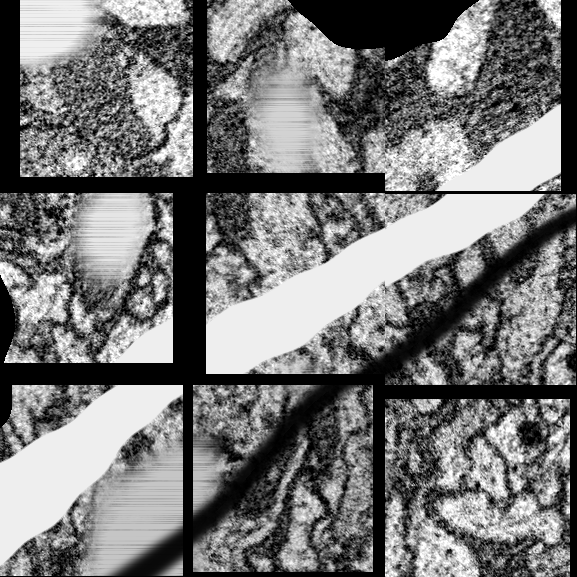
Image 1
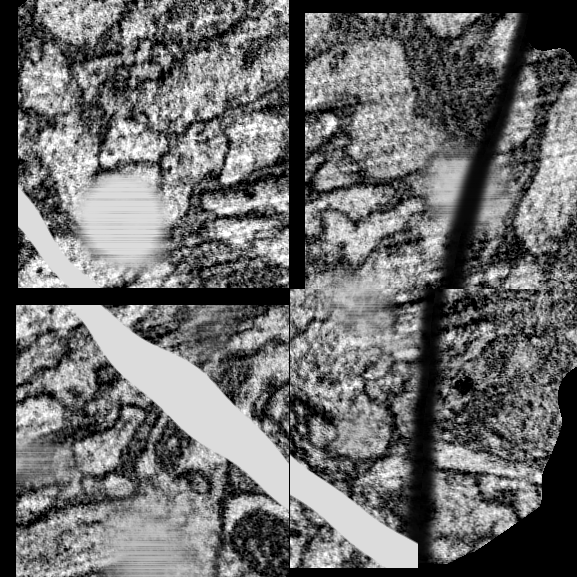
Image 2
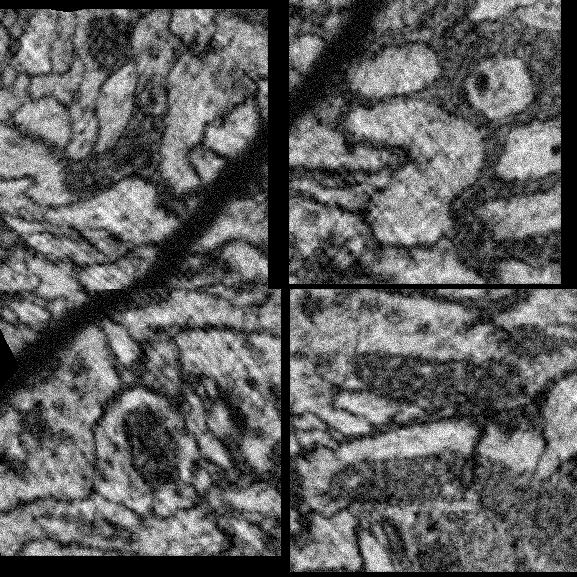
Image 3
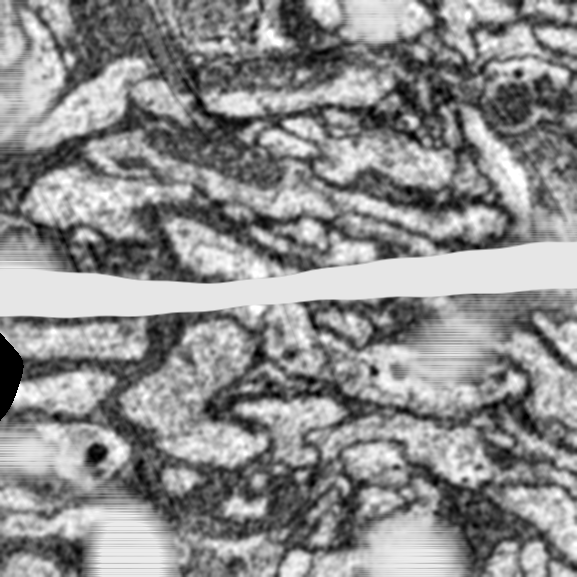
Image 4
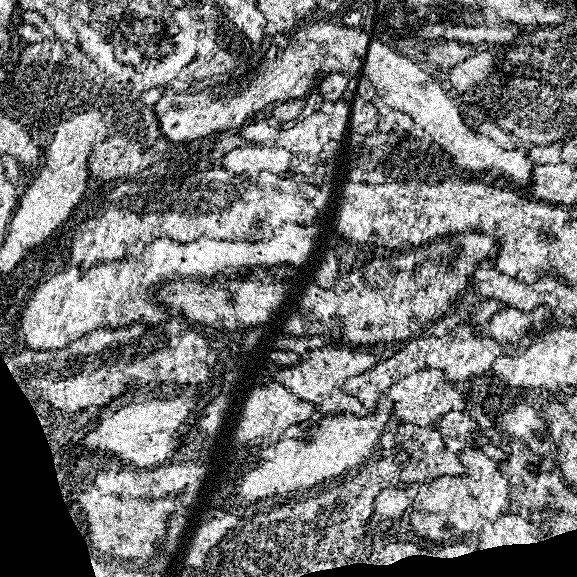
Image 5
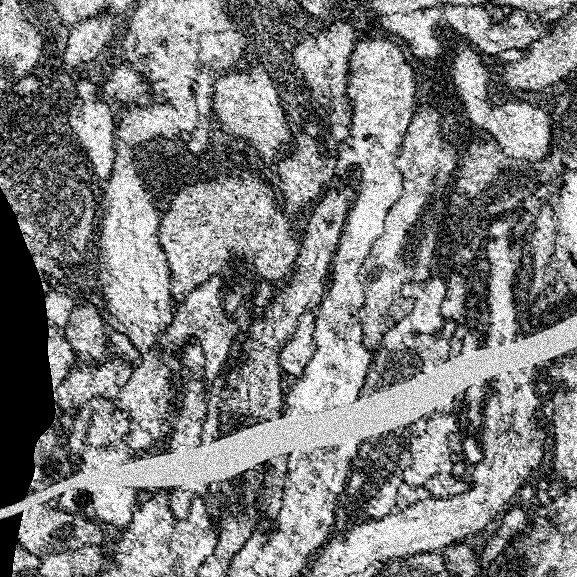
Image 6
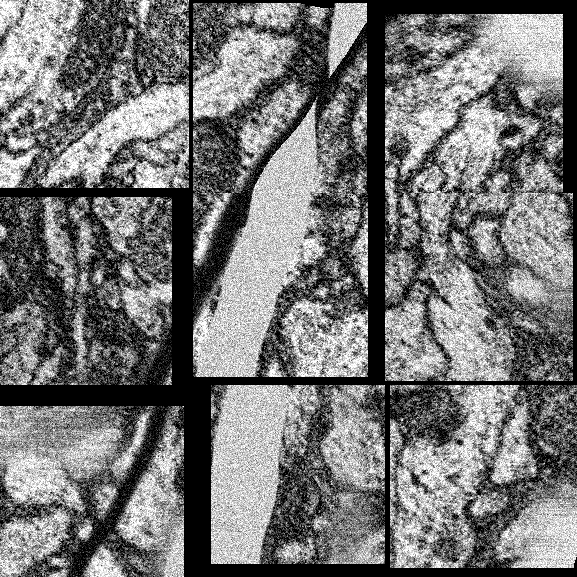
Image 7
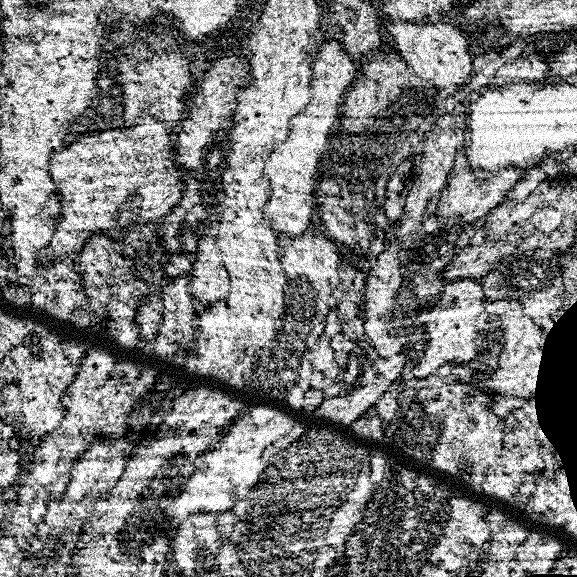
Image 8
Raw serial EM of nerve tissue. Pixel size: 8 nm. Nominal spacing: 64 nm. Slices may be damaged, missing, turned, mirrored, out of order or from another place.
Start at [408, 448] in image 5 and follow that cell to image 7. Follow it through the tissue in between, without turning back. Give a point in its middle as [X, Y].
[495, 197]

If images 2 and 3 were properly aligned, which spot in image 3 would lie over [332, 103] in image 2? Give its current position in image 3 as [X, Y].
[411, 145]

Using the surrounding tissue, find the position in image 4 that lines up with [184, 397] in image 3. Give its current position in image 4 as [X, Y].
[458, 137]

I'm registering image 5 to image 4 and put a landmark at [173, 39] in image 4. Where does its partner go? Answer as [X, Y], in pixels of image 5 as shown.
[113, 85]

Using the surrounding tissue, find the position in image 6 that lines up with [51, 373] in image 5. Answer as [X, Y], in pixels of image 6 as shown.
[329, 43]

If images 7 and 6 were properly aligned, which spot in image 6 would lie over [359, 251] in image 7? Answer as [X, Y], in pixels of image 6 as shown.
[219, 348]

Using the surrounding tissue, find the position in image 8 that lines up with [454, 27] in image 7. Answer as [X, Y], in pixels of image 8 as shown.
[66, 507]

